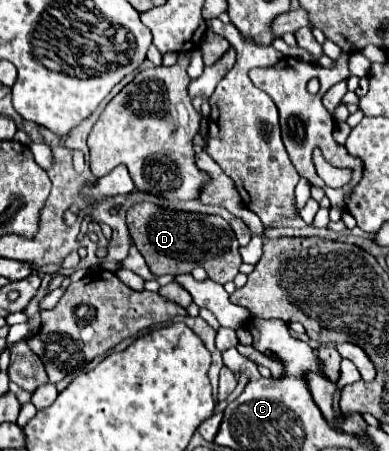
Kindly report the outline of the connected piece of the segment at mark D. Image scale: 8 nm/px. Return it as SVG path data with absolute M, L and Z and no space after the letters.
M135 203L127 211L127 227L137 249L153 275L179 275L191 273L195 267L205 267L211 281L225 285L239 273L241 255L239 243L231 225L219 215L185 213L163 209L157 203Z

